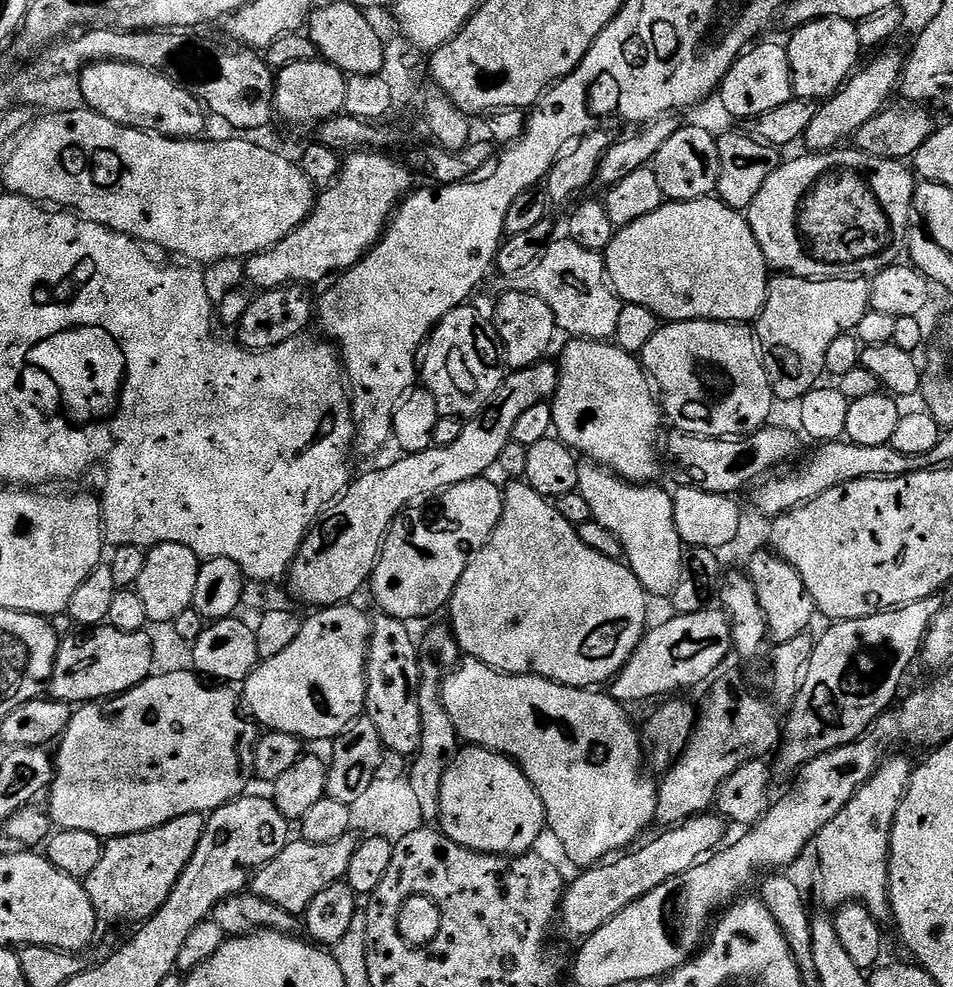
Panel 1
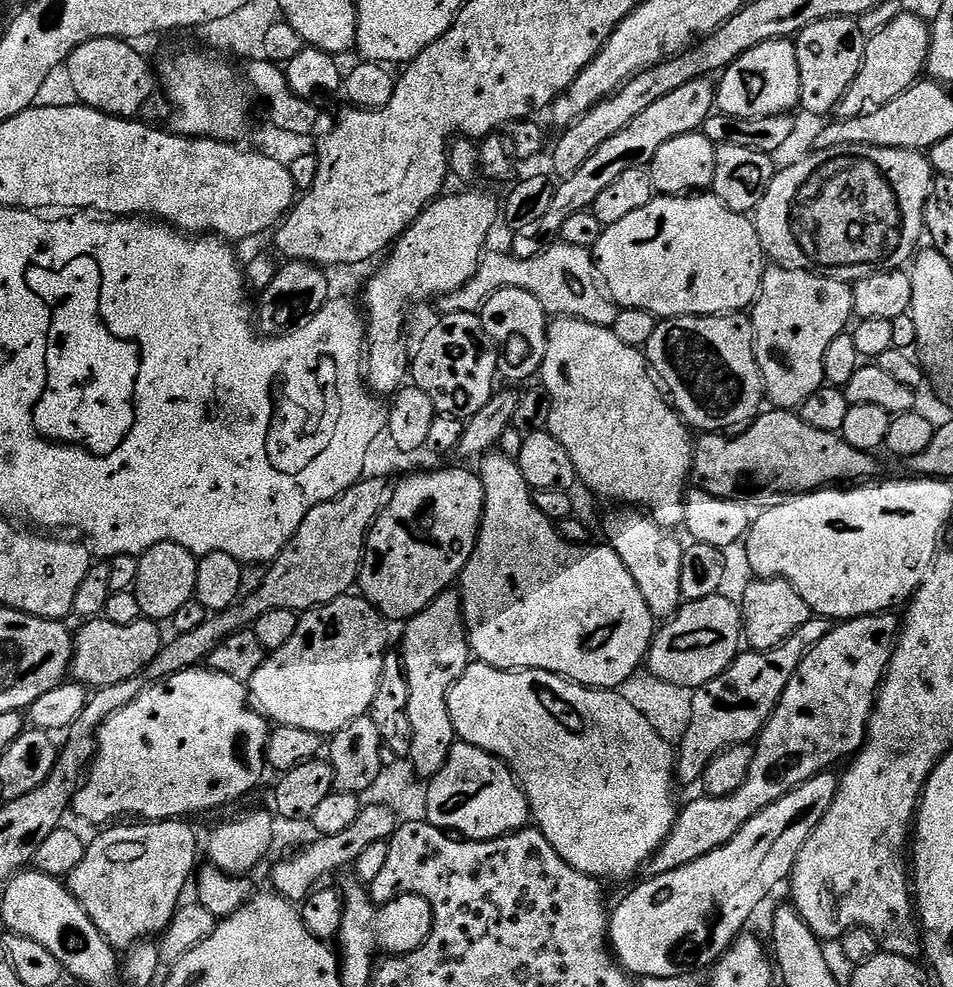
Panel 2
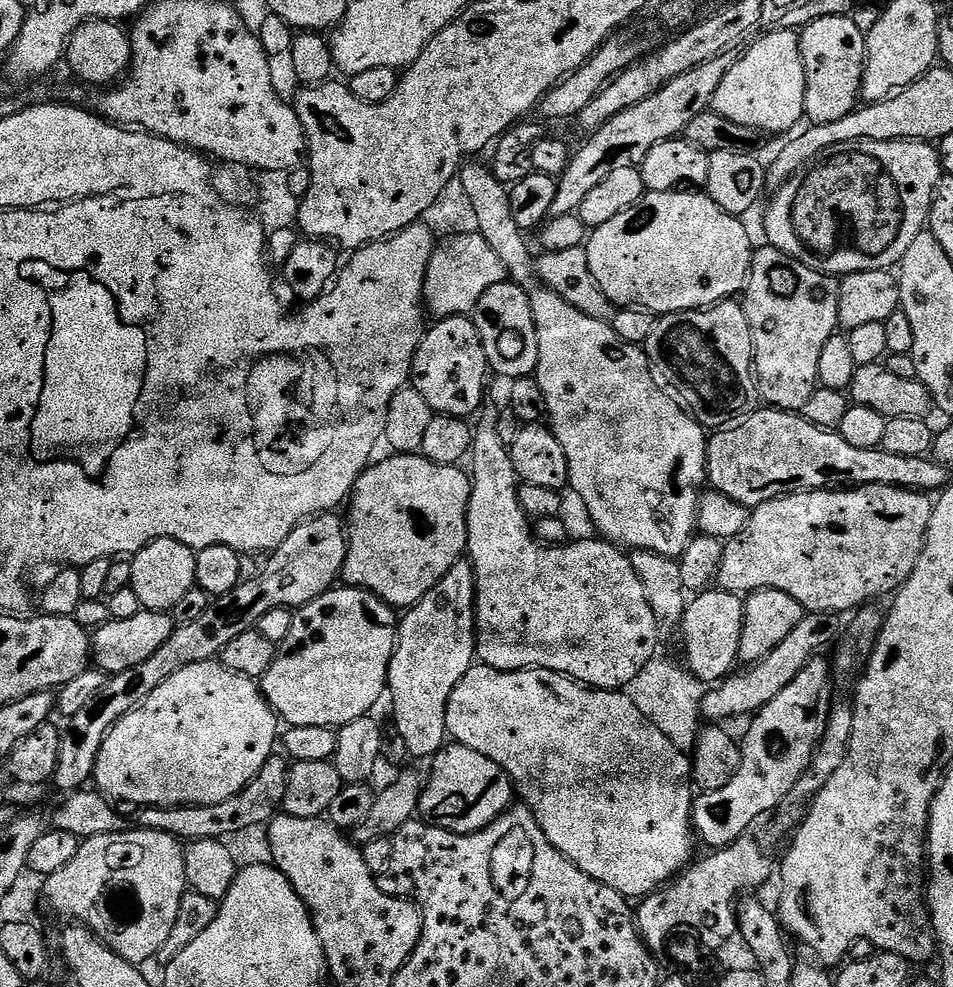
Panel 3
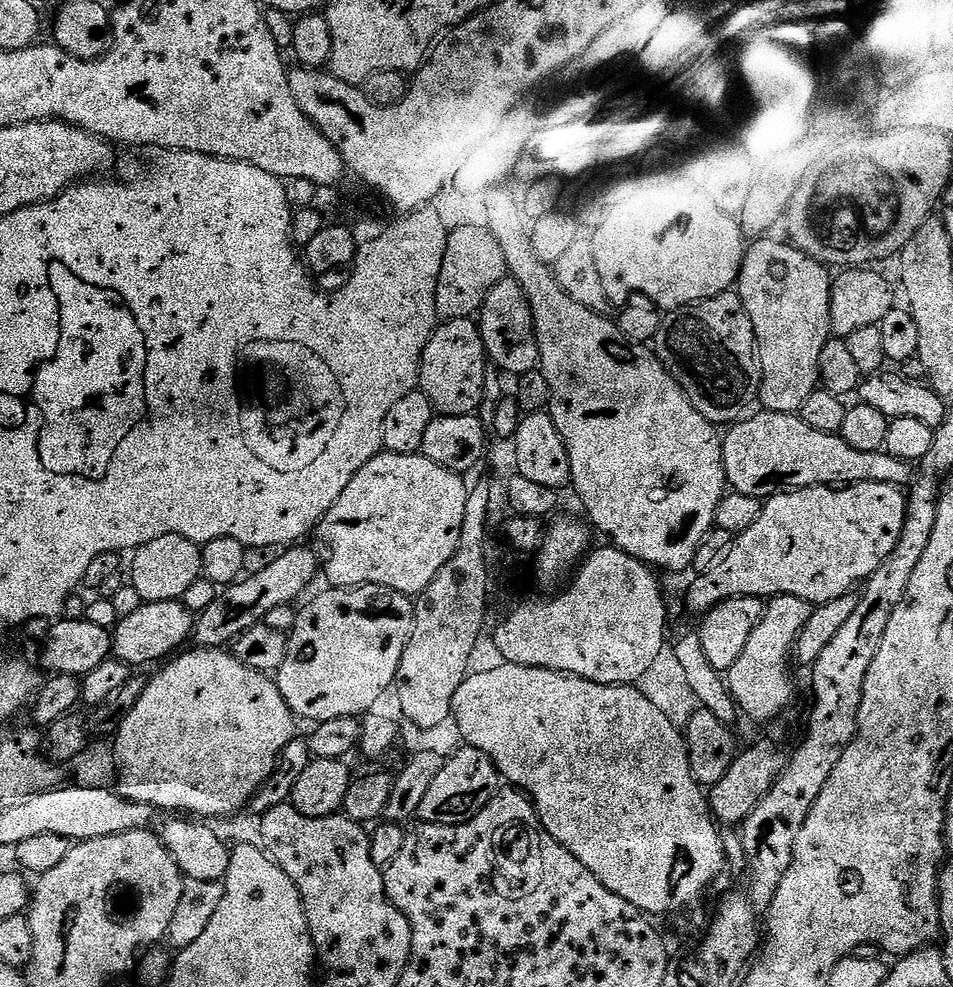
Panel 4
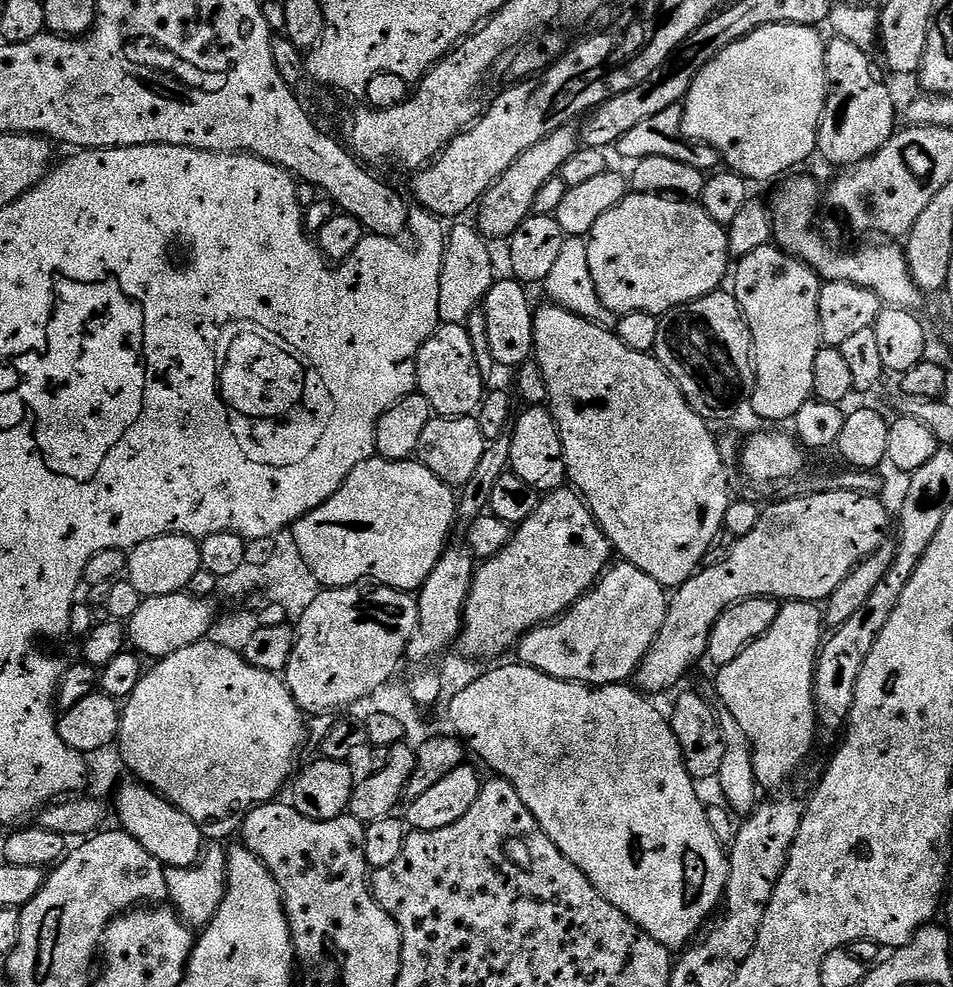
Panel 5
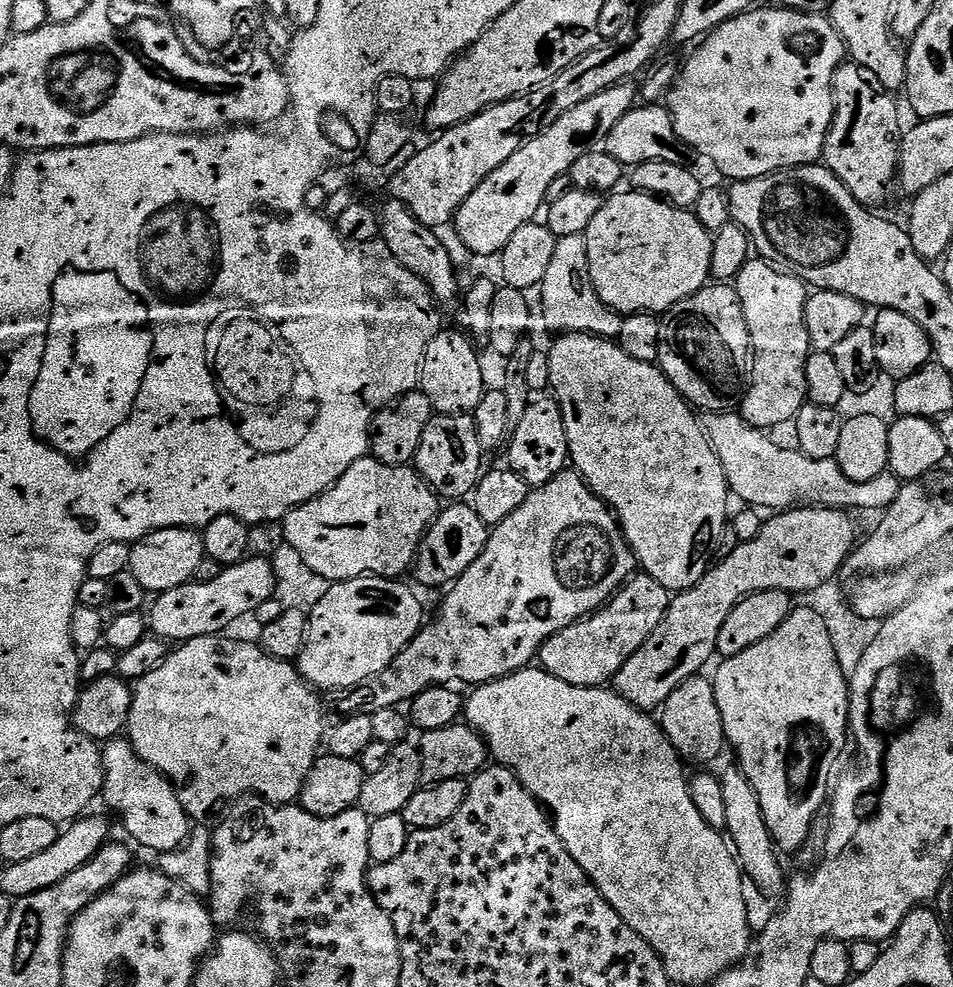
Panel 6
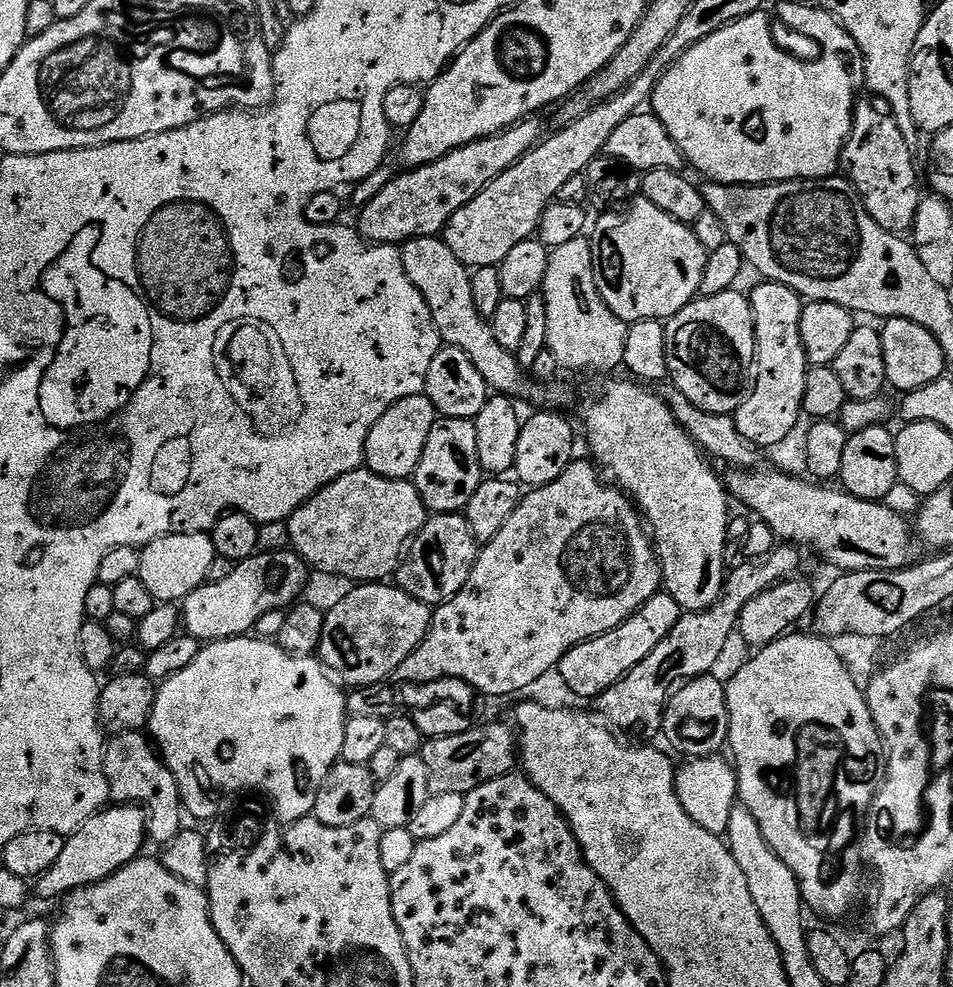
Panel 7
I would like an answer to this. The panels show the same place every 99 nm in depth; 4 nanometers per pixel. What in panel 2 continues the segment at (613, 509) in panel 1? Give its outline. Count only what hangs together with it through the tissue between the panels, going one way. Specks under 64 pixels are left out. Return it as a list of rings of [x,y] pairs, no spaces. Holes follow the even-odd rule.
[[[620,506],[607,514],[604,520],[605,541],[630,570],[653,619],[668,620],[679,611],[683,603],[681,594],[681,560],[684,557],[682,544],[669,529],[661,527],[641,509]]]

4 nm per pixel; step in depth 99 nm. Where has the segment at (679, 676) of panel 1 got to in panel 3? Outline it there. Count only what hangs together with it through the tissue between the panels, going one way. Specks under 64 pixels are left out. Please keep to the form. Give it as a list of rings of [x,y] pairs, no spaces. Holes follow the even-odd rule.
[[[709,590],[687,601],[679,635],[684,635],[686,668],[703,682],[720,682],[737,667],[744,625],[744,600],[735,592]]]

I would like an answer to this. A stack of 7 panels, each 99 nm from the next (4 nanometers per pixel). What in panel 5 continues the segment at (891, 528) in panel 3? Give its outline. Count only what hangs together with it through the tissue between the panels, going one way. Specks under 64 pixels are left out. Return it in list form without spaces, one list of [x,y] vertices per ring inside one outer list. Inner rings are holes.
[[[843,490],[813,491],[811,495],[796,496],[793,500],[784,500],[781,504],[765,507],[761,511],[758,526],[754,526],[750,534],[739,537],[733,543],[736,545],[729,550],[725,560],[701,567],[685,584],[681,584],[671,593],[666,622],[662,622],[658,638],[654,638],[638,669],[638,681],[641,684],[639,687],[645,693],[664,692],[667,688],[674,687],[700,659],[705,659],[710,634],[720,615],[730,606],[759,596],[775,598],[780,602],[827,601],[843,580],[859,566],[861,560],[867,559],[885,543],[884,531],[888,528],[888,512],[884,509],[883,502],[876,500],[880,498],[867,492]]]

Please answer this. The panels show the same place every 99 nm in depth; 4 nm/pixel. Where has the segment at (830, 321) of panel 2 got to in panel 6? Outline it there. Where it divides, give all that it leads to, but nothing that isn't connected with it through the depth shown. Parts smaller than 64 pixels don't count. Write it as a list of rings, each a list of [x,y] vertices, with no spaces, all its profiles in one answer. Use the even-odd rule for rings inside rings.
[[[763,258],[749,259],[747,264],[736,276],[734,287],[740,305],[746,318],[748,333],[752,339],[752,351],[750,353],[750,379],[746,384],[746,391],[743,393],[744,408],[742,415],[747,424],[755,428],[772,430],[775,424],[784,424],[795,421],[800,413],[800,407],[808,400],[808,387],[806,386],[806,362],[813,351],[812,343],[806,330],[804,311],[810,292],[804,281],[785,272]]]

